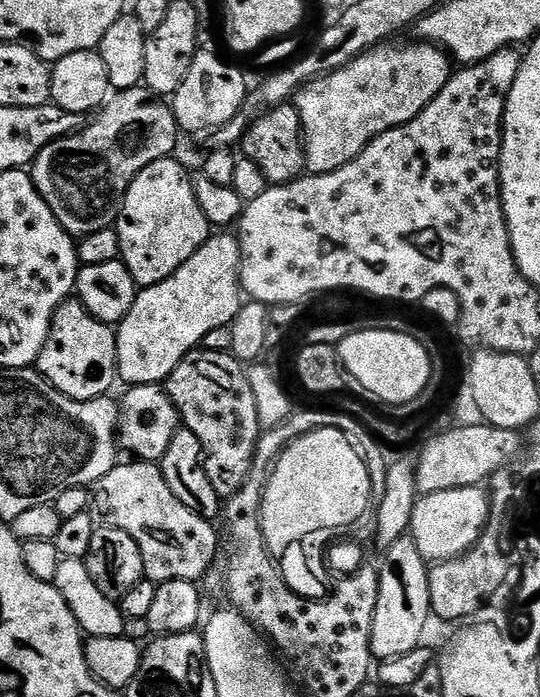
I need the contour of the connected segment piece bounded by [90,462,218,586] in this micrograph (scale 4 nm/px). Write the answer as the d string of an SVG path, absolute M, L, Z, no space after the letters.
M156 462L117 463L91 489L90 504L95 515L100 515L99 523L109 528L126 530L134 542L138 542L138 550L142 550L144 575L158 586L171 580L199 581L199 576L212 564L212 559L218 556L218 532L212 529L213 521L205 518L200 512L190 510L174 498L170 486L166 486L163 472Z

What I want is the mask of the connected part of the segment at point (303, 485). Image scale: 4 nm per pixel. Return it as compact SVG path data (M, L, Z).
M327 424L296 439L276 460L271 477L264 488L260 507L260 529L268 550L280 552L296 538L318 528L327 527L338 532L340 528L352 525L365 514L371 500L373 503L372 488L374 489L374 481L363 457L357 454L355 445L349 443L338 429Z

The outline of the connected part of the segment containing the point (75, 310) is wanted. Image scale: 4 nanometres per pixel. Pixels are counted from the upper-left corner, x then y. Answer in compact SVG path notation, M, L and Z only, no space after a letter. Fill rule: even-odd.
M69 298L60 305L52 318L40 358L39 375L62 395L74 400L97 400L111 393L112 383L117 383L116 333L101 320L95 320L80 303Z

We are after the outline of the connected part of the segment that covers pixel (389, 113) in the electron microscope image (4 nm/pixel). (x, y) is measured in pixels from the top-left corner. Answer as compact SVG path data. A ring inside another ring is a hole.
M427 42L396 43L377 44L361 56L354 57L346 66L320 76L317 80L311 80L296 93L294 103L300 115L304 166L309 173L333 172L346 166L358 154L362 154L364 147L374 138L418 118L418 114L422 114L422 110L430 106L433 98L454 75L449 57L436 45Z

